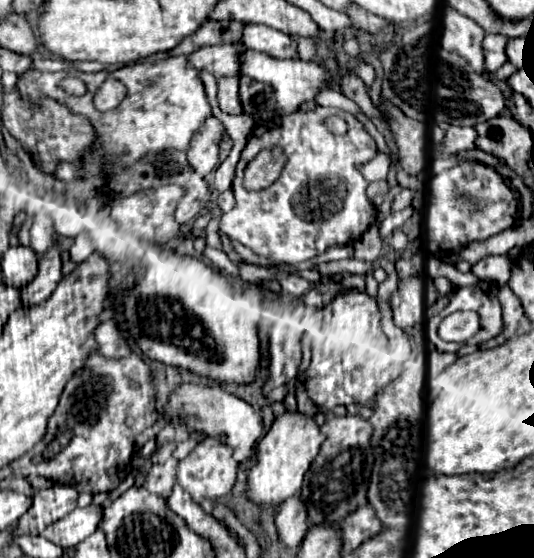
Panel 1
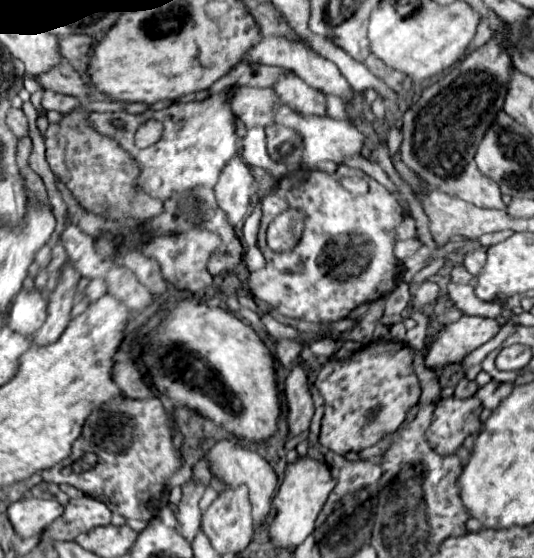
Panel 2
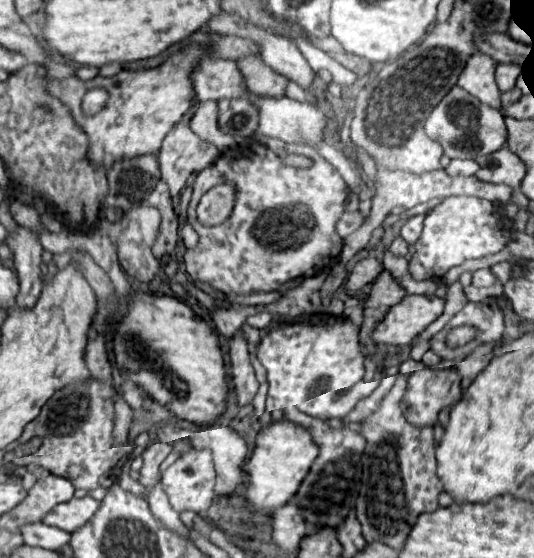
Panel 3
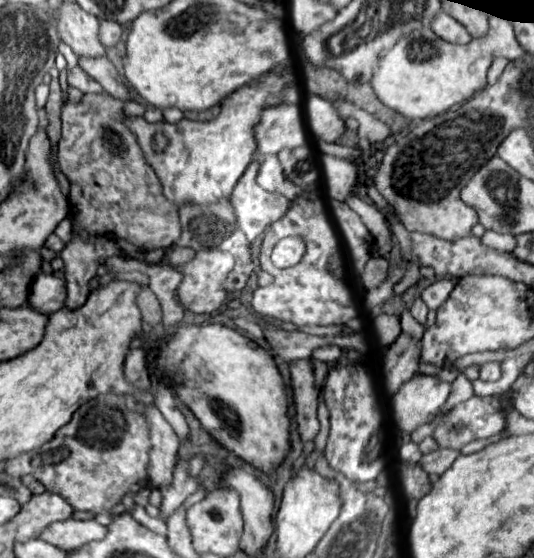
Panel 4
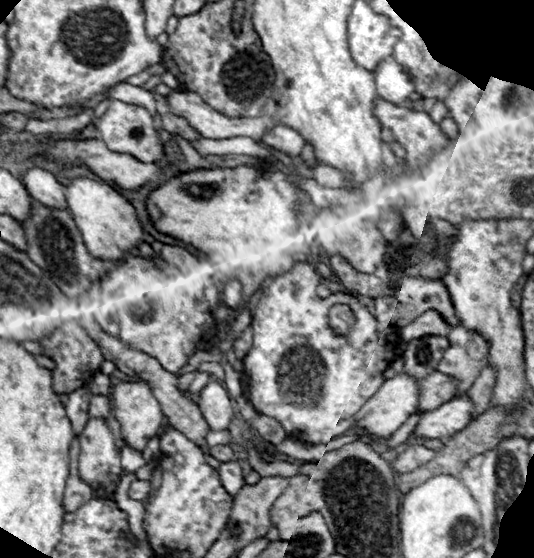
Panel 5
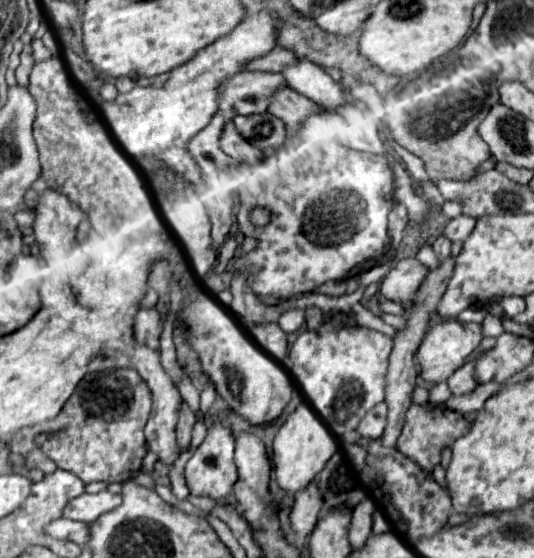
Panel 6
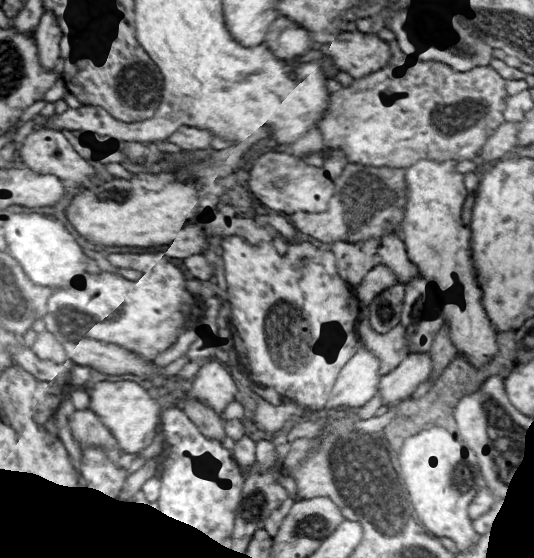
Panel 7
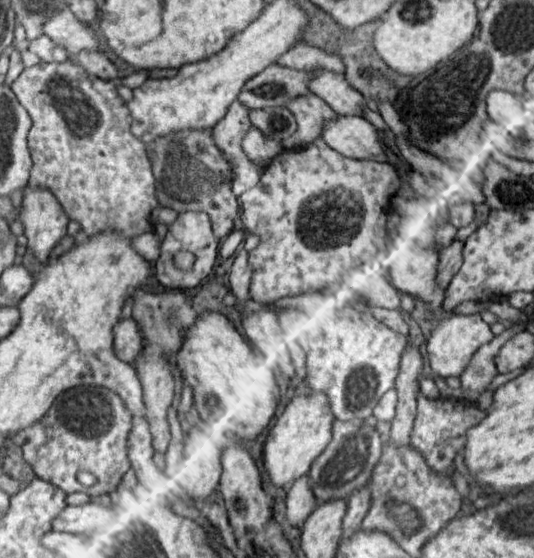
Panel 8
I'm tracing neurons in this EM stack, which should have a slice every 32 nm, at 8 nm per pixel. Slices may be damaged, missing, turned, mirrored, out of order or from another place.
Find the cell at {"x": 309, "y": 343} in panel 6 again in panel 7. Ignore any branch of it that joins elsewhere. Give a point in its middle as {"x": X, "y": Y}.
{"x": 132, "y": 301}

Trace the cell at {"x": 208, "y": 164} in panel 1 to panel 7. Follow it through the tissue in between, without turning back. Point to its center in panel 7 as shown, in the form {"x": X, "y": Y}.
{"x": 352, "y": 261}

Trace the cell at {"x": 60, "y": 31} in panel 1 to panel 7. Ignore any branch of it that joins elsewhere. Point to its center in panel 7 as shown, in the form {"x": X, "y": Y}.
{"x": 523, "y": 234}

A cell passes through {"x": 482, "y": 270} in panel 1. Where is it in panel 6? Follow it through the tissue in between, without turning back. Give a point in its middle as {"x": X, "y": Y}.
{"x": 512, "y": 305}

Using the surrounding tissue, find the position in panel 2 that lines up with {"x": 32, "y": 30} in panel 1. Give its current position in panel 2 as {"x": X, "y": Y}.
{"x": 76, "y": 74}

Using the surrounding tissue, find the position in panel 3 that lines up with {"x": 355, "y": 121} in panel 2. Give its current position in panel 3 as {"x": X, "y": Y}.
{"x": 311, "y": 101}

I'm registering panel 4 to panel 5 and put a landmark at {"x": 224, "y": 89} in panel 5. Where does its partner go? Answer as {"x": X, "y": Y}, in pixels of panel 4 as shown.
{"x": 124, "y": 442}

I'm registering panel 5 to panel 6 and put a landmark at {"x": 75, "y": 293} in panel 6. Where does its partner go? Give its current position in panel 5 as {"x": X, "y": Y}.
{"x": 350, "y": 99}

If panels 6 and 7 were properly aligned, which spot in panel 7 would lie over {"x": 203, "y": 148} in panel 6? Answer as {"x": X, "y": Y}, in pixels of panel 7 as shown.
{"x": 388, "y": 243}

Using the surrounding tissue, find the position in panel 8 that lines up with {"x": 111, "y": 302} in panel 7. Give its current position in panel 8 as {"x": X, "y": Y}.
{"x": 331, "y": 367}

